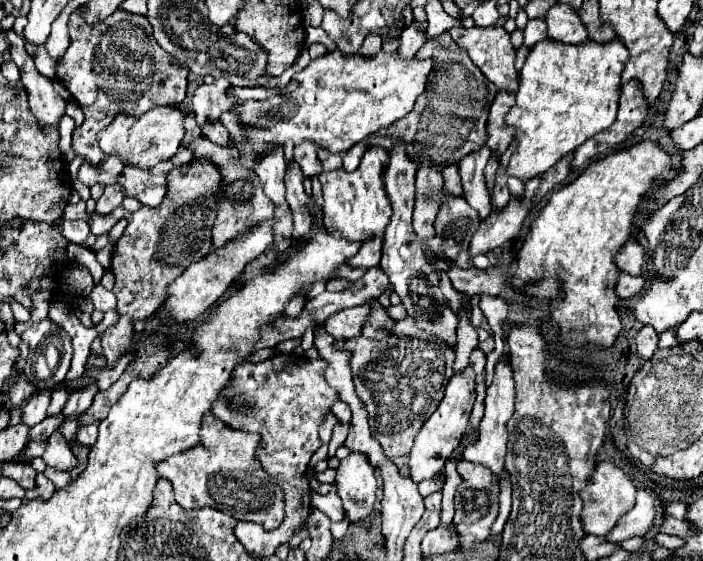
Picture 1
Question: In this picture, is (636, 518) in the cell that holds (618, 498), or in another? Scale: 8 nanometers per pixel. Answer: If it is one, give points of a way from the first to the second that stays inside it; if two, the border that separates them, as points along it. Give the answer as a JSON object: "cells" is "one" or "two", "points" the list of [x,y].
{"cells":"two","points":[[606,537],[608,534],[612,533],[614,526],[618,524],[620,518],[623,518],[624,514],[627,514],[635,506],[637,489]]}

